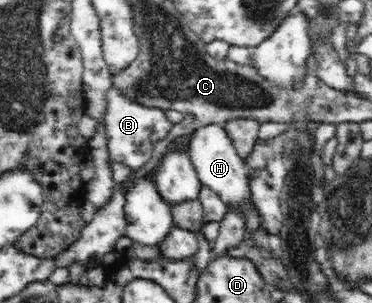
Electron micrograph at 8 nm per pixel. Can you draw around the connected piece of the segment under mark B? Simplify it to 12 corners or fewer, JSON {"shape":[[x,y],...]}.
{"shape":[[112,86],[101,118],[112,162],[133,171],[174,126]]}

